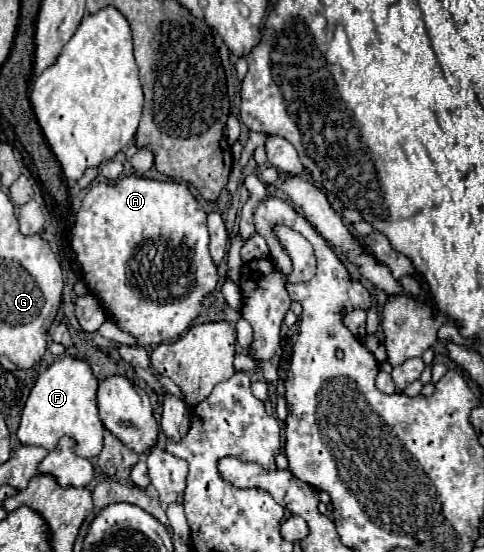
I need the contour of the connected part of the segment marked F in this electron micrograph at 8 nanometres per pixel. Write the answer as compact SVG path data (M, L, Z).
M70 356L56 358L56 362L48 366L48 370L40 372L34 388L30 390L30 396L22 410L20 428L16 432L18 442L22 446L40 446L52 452L58 440L62 436L68 436L74 440L72 452L76 452L76 456L84 456L86 460L96 458L102 450L104 440L104 424L96 408L96 388L98 380L84 360L74 360Z

